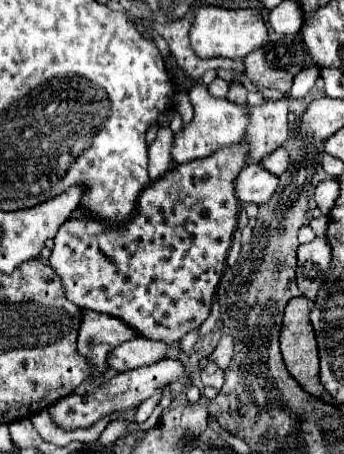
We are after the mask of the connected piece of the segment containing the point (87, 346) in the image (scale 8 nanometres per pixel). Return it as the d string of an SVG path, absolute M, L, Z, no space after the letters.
M82 311L84 321L78 331L78 353L86 357L92 367L90 379L96 385L106 381L108 371L108 355L124 341L136 339L140 333L126 325L122 319L98 311Z

